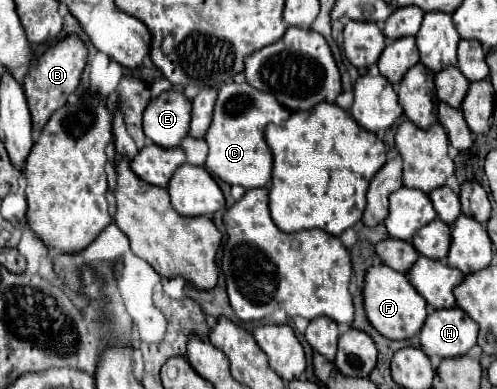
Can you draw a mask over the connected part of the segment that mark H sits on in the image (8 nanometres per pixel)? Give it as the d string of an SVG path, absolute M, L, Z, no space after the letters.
M432 309L422 333L420 343L428 357L458 357L466 355L476 345L478 325L460 309Z

